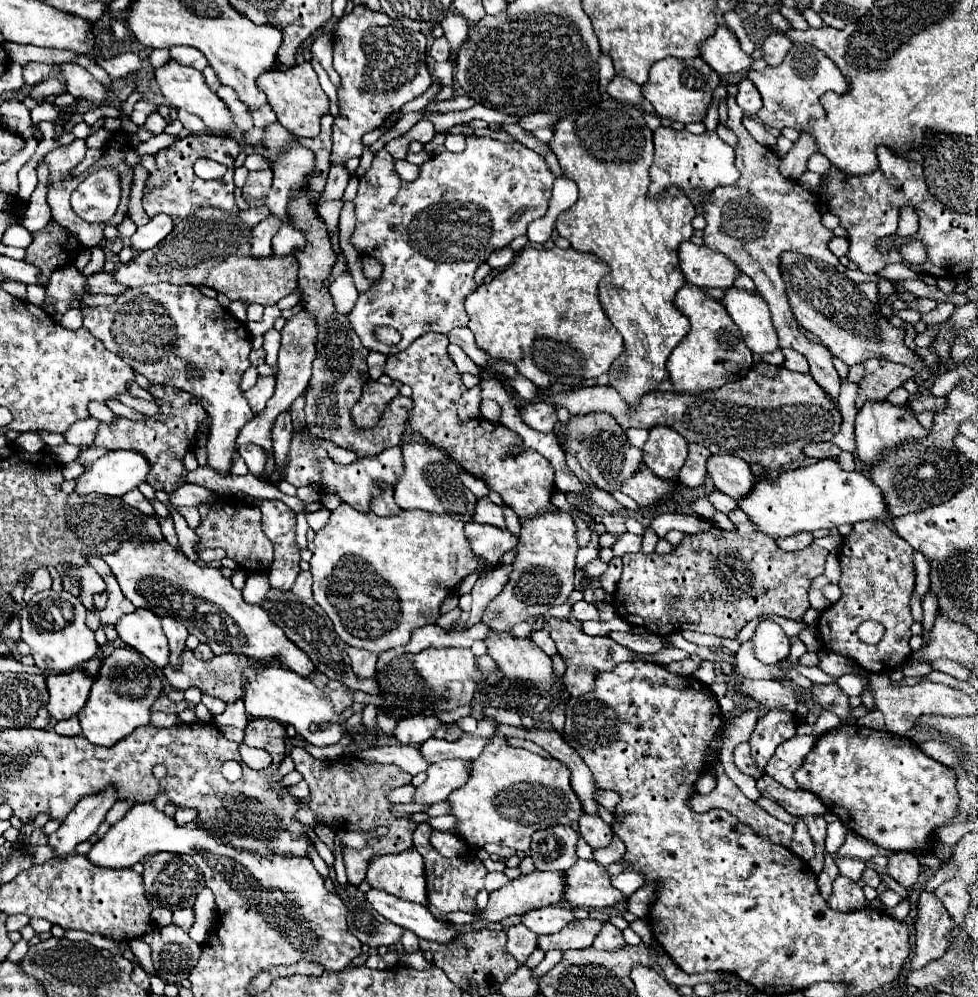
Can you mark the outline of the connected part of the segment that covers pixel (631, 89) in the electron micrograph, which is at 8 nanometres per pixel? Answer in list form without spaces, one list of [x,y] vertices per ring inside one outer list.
[[[614,75],[610,85],[606,85],[606,91],[608,91],[608,95],[612,95],[618,101],[626,101],[626,103],[634,103],[634,105],[638,105],[642,99],[640,87],[622,75]]]

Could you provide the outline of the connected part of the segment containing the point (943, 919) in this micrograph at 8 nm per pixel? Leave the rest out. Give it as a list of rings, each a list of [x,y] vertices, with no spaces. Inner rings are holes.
[[[922,891],[918,899],[918,917],[916,917],[916,949],[910,969],[922,969],[930,961],[944,955],[948,949],[946,933],[950,931],[952,921],[938,897],[930,891]]]

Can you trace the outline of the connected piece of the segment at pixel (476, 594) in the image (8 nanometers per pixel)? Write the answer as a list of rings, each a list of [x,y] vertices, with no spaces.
[[[494,565],[478,577],[476,585],[472,587],[472,611],[465,630],[472,627],[474,623],[480,623],[486,605],[502,591],[508,577],[510,577],[510,565]]]

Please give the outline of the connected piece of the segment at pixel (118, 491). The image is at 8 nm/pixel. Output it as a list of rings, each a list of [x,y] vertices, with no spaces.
[[[108,451],[78,477],[74,491],[122,497],[144,483],[148,471],[150,463],[136,451]]]

